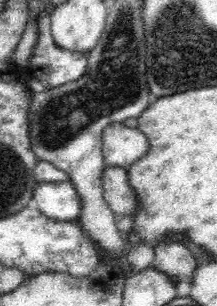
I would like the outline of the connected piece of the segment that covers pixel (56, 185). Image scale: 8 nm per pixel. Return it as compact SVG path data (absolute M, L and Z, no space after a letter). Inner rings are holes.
M70 180L38 183L32 199L45 217L55 221L75 221L81 211L82 201Z

